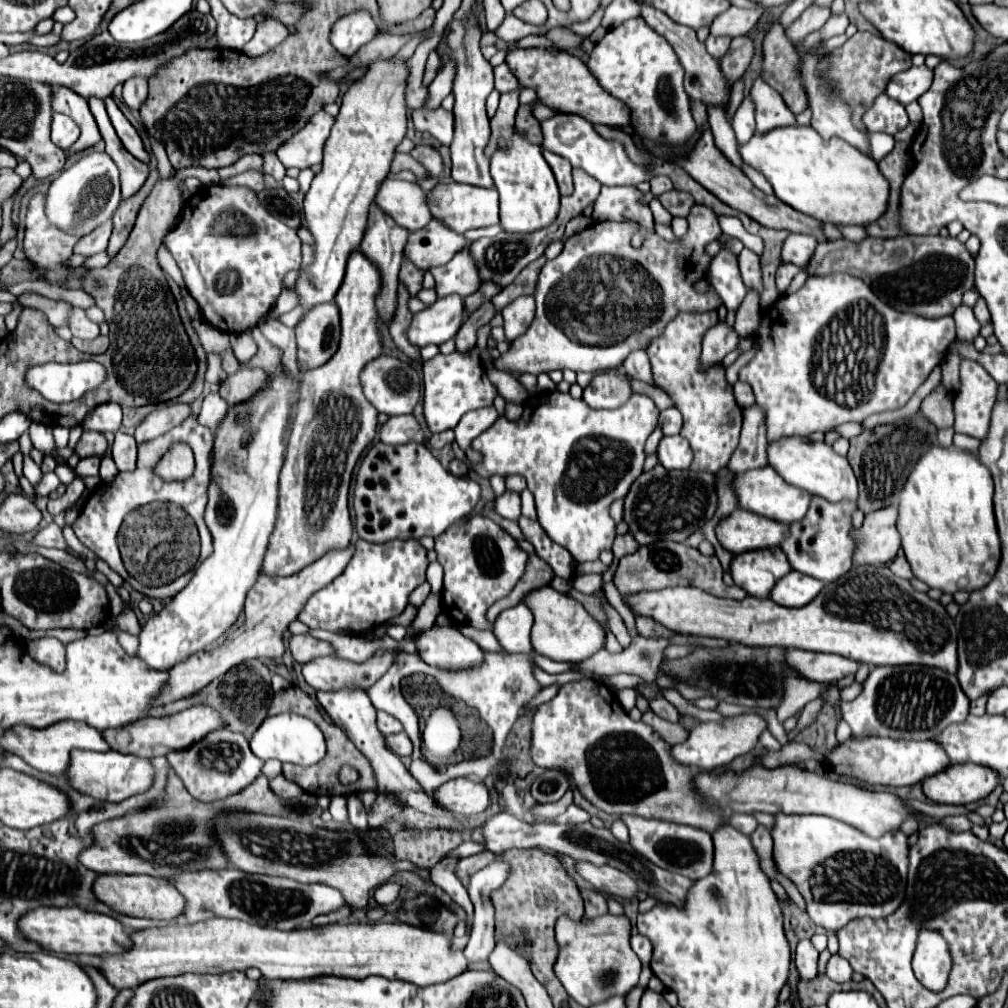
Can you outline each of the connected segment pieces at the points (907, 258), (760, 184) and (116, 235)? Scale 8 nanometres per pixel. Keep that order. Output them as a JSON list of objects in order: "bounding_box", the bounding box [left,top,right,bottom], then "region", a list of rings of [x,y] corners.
[{"bounding_box":[808,235,974,317],"region":[[[900,235],[892,239],[880,239],[880,237],[866,237],[860,243],[836,239],[836,241],[824,241],[816,247],[816,253],[812,261],[808,263],[808,269],[814,275],[828,275],[836,271],[850,273],[854,277],[860,277],[884,303],[890,307],[896,307],[898,311],[910,311],[922,317],[946,317],[952,315],[954,309],[962,303],[962,295],[970,289],[974,289],[974,257],[966,249],[964,243],[960,243],[956,237],[928,237],[928,235]]]},{"bounding_box":[744,165,774,195],"region":[[[744,165],[744,171],[746,171],[746,175],[748,175],[748,179],[762,191],[762,193],[766,193],[766,195],[772,195],[774,191],[772,191],[772,187],[770,187],[770,183],[764,179],[764,175],[762,173],[758,173],[758,171],[754,171],[754,169],[750,169],[748,165]]]},{"bounding_box":[108,169,160,257],"region":[[[158,169],[150,171],[150,177],[146,179],[144,187],[142,187],[136,195],[132,195],[130,199],[122,201],[120,207],[116,209],[116,215],[114,215],[114,231],[112,231],[110,245],[108,245],[110,257],[114,257],[114,255],[120,251],[120,247],[126,243],[126,237],[128,237],[128,233],[132,231],[132,227],[134,227],[136,215],[138,215],[138,211],[140,211],[144,199],[148,197],[148,193],[152,191],[152,187],[154,187],[154,183],[156,183],[158,179],[160,179]]]}]

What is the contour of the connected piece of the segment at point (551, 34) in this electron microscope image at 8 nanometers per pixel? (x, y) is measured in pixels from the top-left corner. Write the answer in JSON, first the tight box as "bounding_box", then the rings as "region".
{"bounding_box":[546,27,580,51],"region":[[[556,27],[556,29],[548,31],[548,33],[546,33],[546,37],[552,41],[552,45],[554,45],[556,49],[564,49],[564,51],[580,43],[580,37],[578,37],[578,35],[574,35],[572,31],[564,29],[564,27]]]}

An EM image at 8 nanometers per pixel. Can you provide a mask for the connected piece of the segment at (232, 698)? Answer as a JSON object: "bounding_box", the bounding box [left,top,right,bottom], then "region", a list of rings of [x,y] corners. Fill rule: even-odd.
{"bounding_box":[146,659,272,739],"region":[[[250,659],[246,663],[240,663],[236,667],[232,667],[224,677],[220,679],[214,679],[212,683],[208,683],[202,691],[190,695],[190,697],[184,697],[184,699],[178,699],[178,701],[172,701],[172,703],[164,703],[164,705],[154,705],[146,711],[146,717],[166,717],[166,715],[174,715],[174,713],[180,713],[192,705],[198,705],[198,703],[206,703],[206,705],[212,705],[216,707],[220,713],[222,713],[222,719],[226,721],[228,729],[232,731],[240,731],[242,735],[246,735],[248,739],[252,737],[252,733],[262,725],[262,721],[268,717],[268,705],[272,701],[272,687],[270,687],[270,669],[260,661],[260,659]]]}

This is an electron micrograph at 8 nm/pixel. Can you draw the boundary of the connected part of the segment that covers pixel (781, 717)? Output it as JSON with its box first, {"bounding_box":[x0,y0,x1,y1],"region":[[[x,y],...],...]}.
{"bounding_box":[777,676,822,723],"region":[[[788,676],[783,679],[785,695],[782,707],[778,707],[777,718],[781,723],[792,715],[804,708],[806,703],[810,703],[812,699],[816,699],[822,691],[822,685],[818,683],[810,683],[804,679],[794,679],[794,676]]]}

